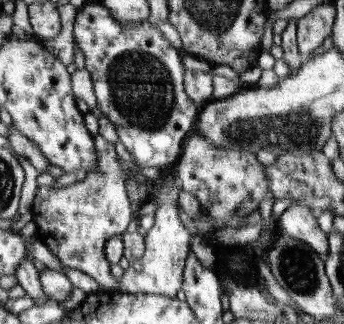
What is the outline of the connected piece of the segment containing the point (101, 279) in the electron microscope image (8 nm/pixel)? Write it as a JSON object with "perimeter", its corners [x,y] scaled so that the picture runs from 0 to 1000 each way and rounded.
{"perimeter":[[[282,414],[279,466],[285,515],[273,519],[276,531],[233,543],[230,559],[195,580],[110,577],[87,670],[108,694],[105,738],[183,815],[253,843],[311,895],[337,898],[349,867],[323,846],[305,750],[320,731],[363,716],[395,670],[395,648],[375,623],[363,580],[372,546],[349,515],[334,448]]]}

